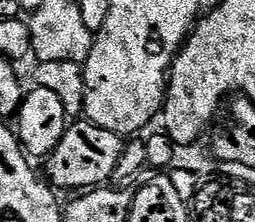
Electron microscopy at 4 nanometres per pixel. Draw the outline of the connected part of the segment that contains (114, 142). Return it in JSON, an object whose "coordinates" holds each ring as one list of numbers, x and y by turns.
{"coordinates":[[81,119,68,126,58,147,46,158,47,167,43,171,49,183,61,191,96,188,106,184,112,178,123,152,125,152,125,146,124,138]]}

